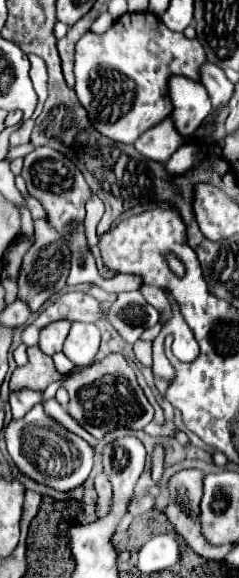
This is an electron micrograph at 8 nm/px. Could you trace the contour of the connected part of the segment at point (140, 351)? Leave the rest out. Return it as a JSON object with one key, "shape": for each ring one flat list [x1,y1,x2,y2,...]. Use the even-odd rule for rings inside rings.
{"shape":[[136,341,134,343,134,355,144,367,152,367,152,343]]}

